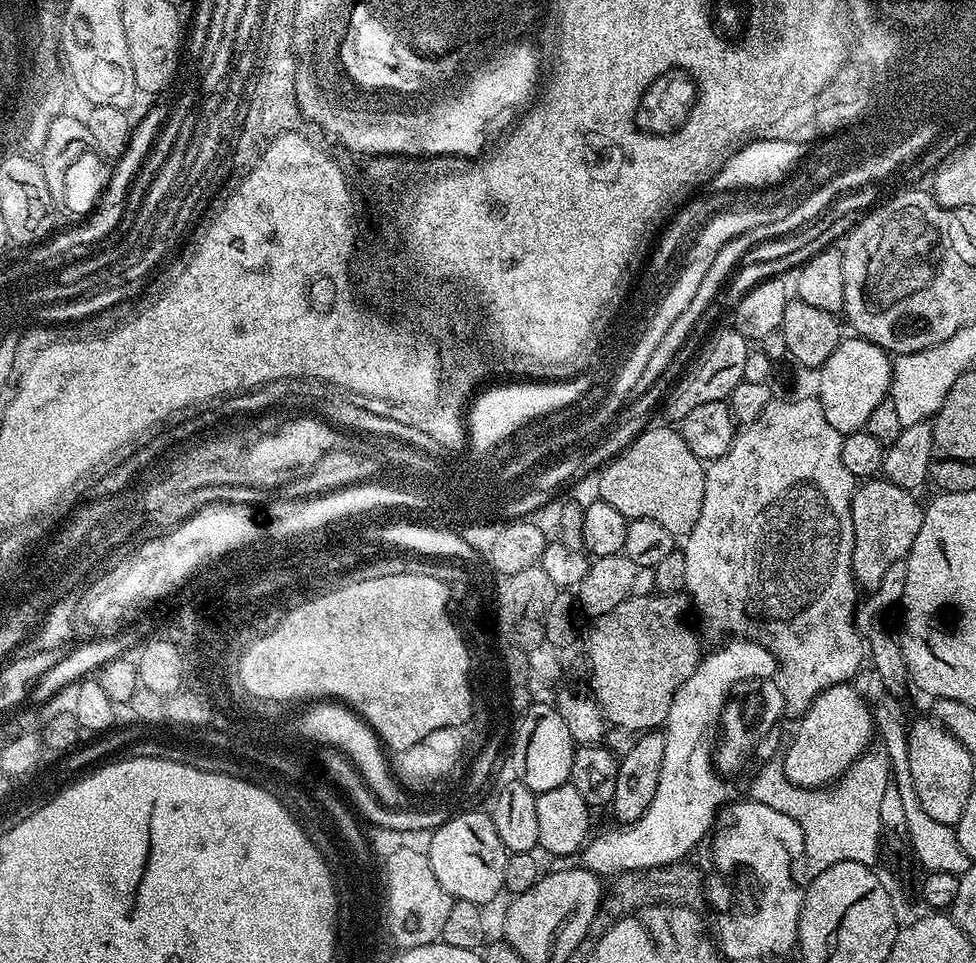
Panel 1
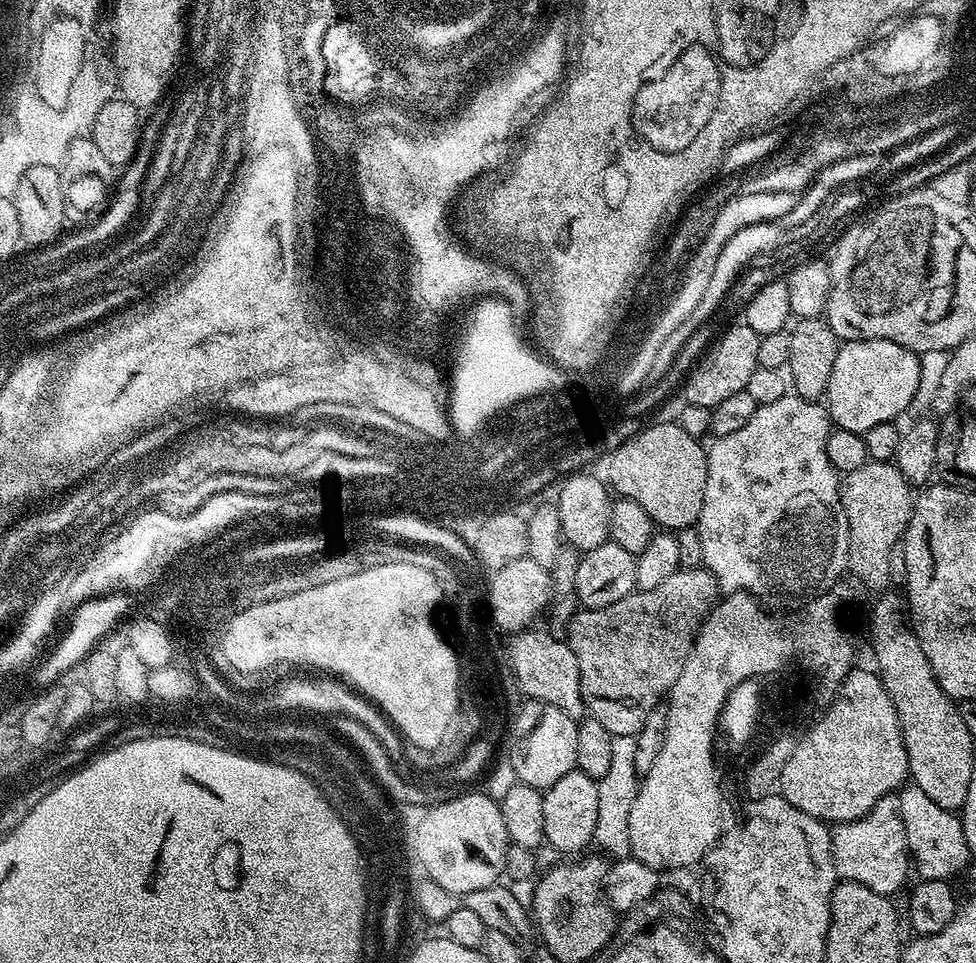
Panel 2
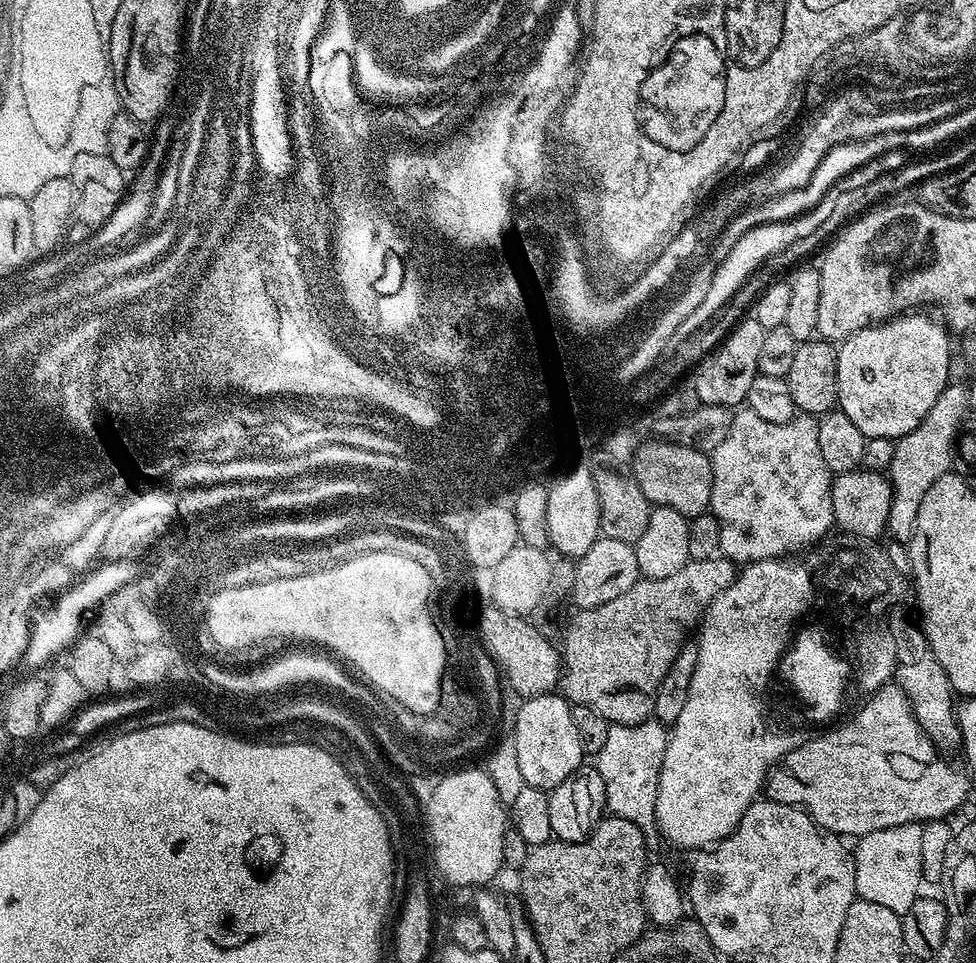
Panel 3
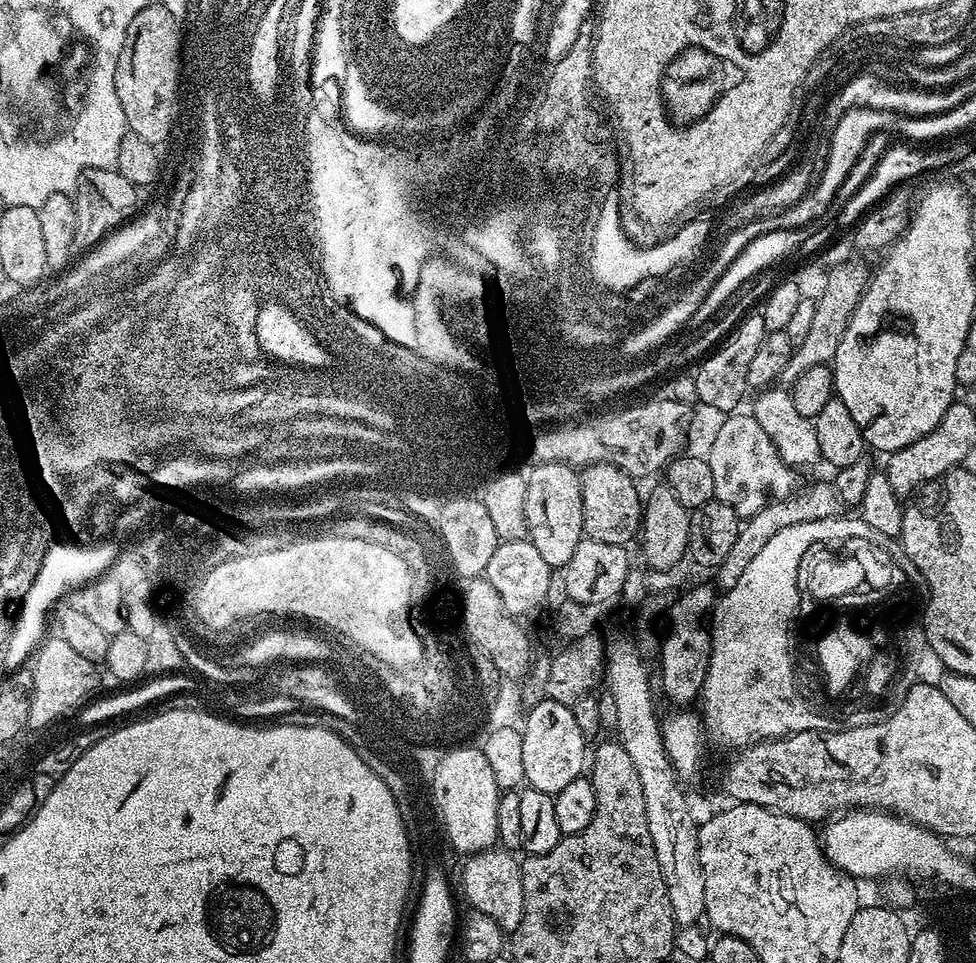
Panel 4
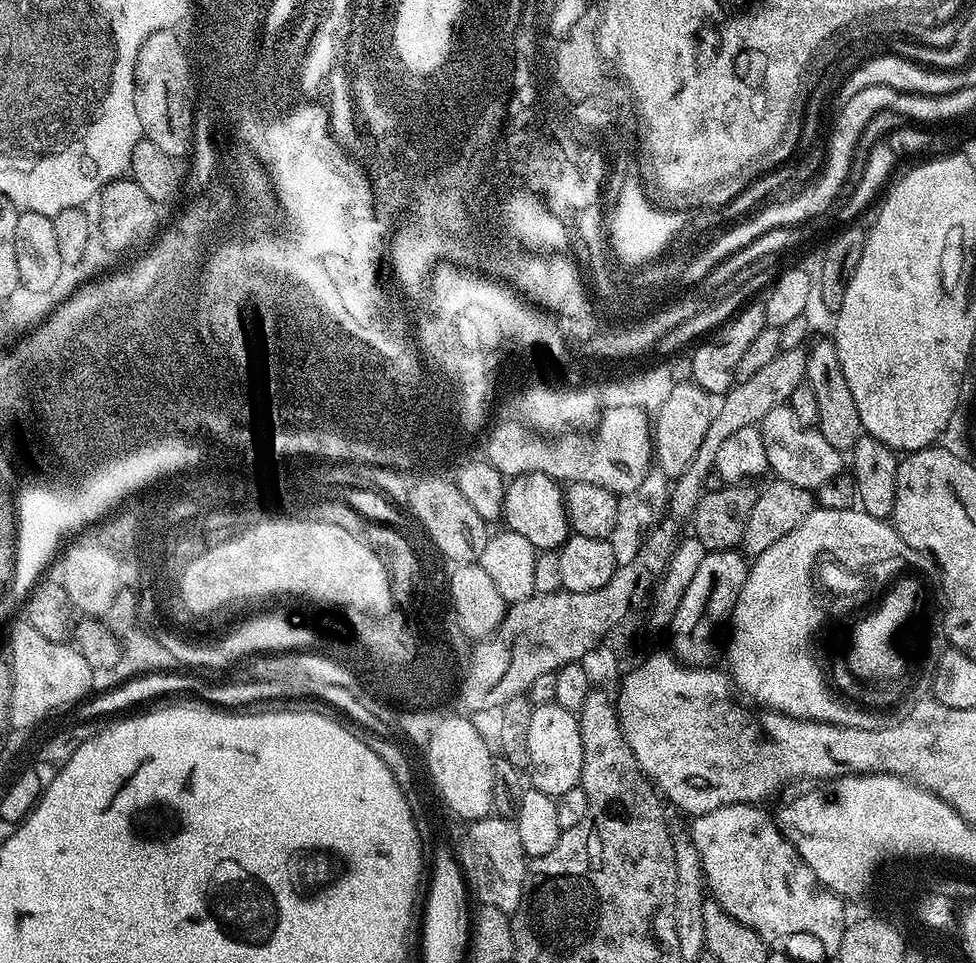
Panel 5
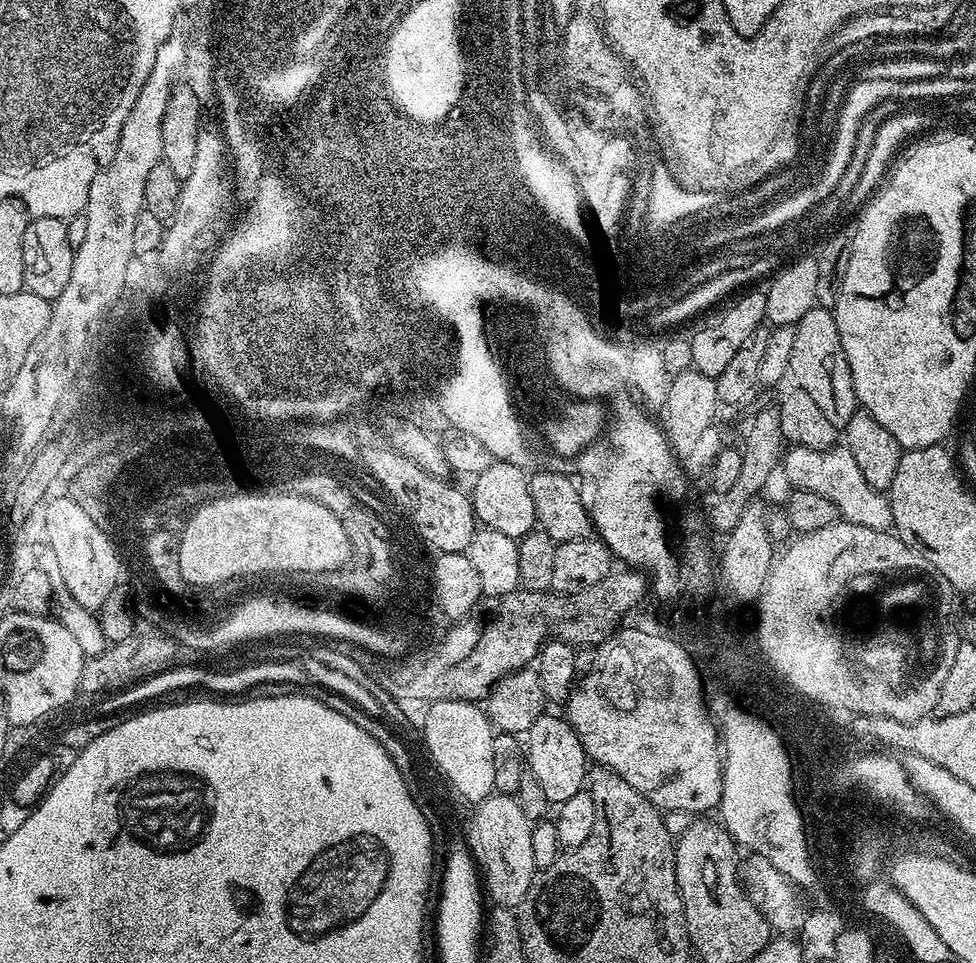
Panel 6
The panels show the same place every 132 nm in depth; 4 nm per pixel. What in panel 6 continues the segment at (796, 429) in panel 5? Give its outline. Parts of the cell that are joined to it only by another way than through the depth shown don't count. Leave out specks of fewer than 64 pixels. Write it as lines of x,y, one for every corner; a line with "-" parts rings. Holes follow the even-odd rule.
801,444
789,447
782,457
782,476
789,480
793,489
802,492
822,494
822,498
830,498
834,502
839,519
849,520
851,524
858,526
870,526
872,530
886,532
892,528
892,501
883,491
876,491
867,484
861,467
854,460
854,456
845,446
833,446
826,450
810,450

